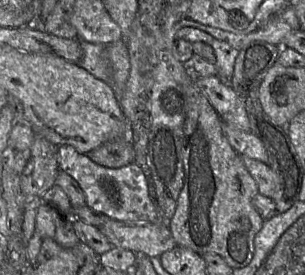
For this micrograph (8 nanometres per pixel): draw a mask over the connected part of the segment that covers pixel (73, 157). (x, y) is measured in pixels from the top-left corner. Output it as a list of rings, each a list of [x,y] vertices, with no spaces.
[[[70,145],[57,147],[59,170],[66,172],[79,184],[86,205],[97,213],[125,222],[158,221],[158,212],[149,194],[148,180],[134,161],[119,168],[109,168],[92,161],[86,153],[79,153]]]

